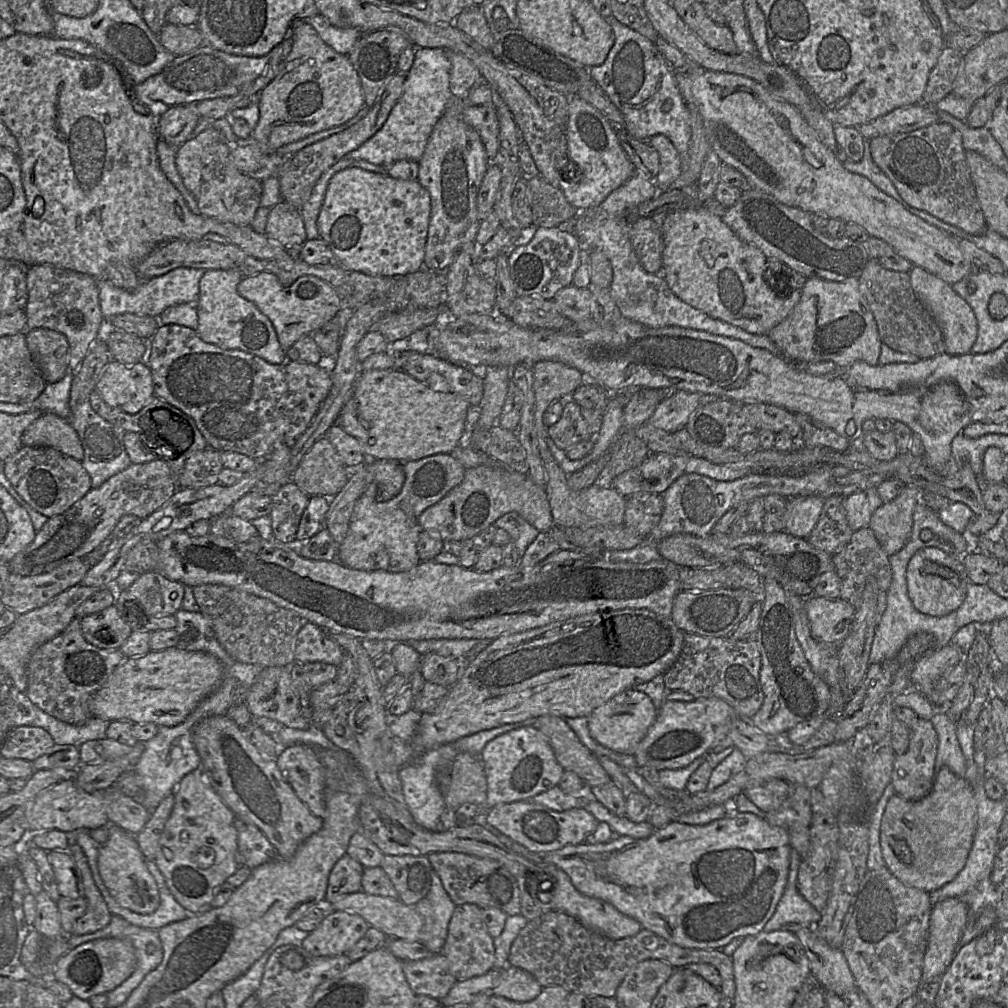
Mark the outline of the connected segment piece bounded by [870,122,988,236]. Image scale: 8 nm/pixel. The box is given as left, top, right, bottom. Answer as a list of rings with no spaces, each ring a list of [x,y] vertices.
[[[938,122],[910,133],[880,136],[870,140],[874,163],[891,180],[901,198],[912,208],[925,211],[964,232],[981,236],[987,231],[985,218],[971,178],[961,133],[953,126]]]

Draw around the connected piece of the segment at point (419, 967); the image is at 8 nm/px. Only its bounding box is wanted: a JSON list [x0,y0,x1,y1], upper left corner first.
[402,954,457,1000]

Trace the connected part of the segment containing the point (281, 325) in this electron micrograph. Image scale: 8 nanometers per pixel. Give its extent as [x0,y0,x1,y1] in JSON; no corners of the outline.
[237,271,344,352]

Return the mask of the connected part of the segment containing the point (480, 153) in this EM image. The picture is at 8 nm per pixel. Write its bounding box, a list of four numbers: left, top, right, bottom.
[418,81,493,273]

